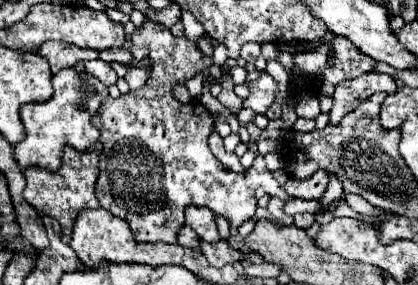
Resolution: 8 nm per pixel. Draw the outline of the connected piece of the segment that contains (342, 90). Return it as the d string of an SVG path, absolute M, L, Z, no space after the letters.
M367 72L355 80L343 82L333 92L333 108L329 112L329 120L341 120L345 114L353 112L361 102L371 98L375 92L393 94L395 90L395 80L381 72Z

